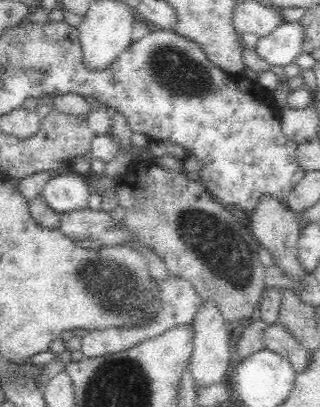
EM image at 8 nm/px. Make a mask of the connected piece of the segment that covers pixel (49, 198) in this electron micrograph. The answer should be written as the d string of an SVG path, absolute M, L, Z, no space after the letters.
M69 170L45 182L38 196L51 210L63 214L87 207L90 194L85 176Z

